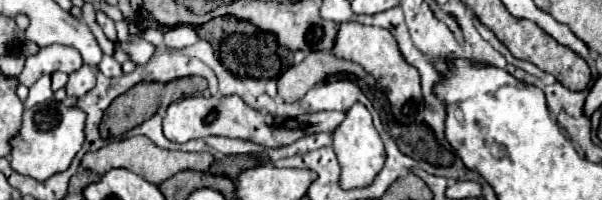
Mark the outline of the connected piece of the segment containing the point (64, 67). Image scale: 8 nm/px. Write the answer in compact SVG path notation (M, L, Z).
M51 44L47 48L41 48L39 54L29 56L25 62L25 68L19 76L19 82L25 86L33 86L33 82L41 76L41 74L51 74L55 70L61 72L75 72L83 66L81 54L73 48L73 46L65 46L65 44Z

